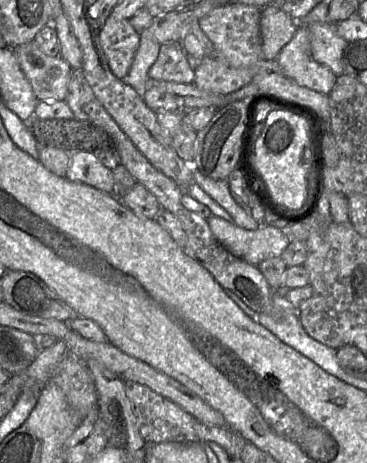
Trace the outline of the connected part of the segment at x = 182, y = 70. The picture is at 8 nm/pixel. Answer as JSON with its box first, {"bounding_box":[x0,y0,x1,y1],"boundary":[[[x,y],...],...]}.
{"bounding_box":[149,42,194,84],"boundary":[[[178,42],[160,45],[158,57],[149,70],[149,78],[156,81],[193,84],[194,70]]]}

